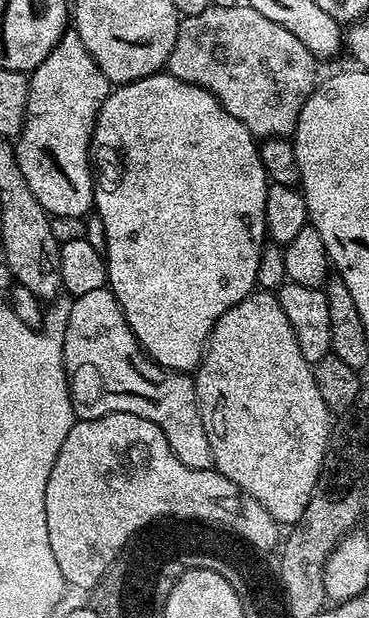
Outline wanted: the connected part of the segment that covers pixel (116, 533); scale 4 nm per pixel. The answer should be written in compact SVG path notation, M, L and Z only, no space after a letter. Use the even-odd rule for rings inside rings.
M109 413L103 417L88 419L87 421L75 420L68 435L64 435L64 443L60 447L60 455L56 455L56 463L52 463L52 475L48 475L48 487L44 491L44 511L48 523L48 543L52 543L52 555L56 555L56 567L60 567L60 575L66 580L67 586L73 587L75 590L78 590L82 585L90 585L91 582L96 581L99 573L105 569L107 562L114 557L115 550L119 549L119 546L126 540L127 534L131 530L135 530L137 526L142 525L143 522L150 521L150 518L154 517L154 513L190 513L190 516L197 514L198 517L218 518L218 521L224 521L227 525L234 525L234 529L239 530L245 534L245 537L249 537L251 541L255 542L258 539L275 537L273 526L266 511L264 511L264 507L260 507L260 503L256 499L252 499L252 495L243 492L240 487L236 487L236 483L232 483L232 479L220 475L212 467L195 470L180 463L180 459L172 451L168 439L164 435L164 431L160 431L160 427L156 427L156 423L152 423L148 419L140 419L140 415L128 415L127 413ZM182 473L188 477L194 477L194 483L200 489L193 491L191 485L182 481L181 477L178 476Z

